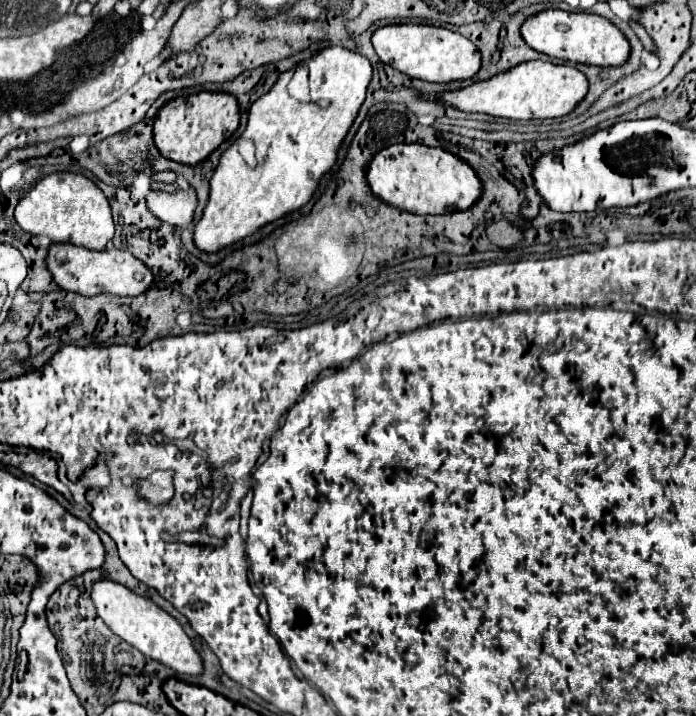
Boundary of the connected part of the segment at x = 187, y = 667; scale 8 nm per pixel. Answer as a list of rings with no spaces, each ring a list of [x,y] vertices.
[[[100,580],[92,586],[92,600],[94,600],[98,616],[126,644],[134,646],[144,656],[148,656],[152,660],[158,660],[164,666],[168,666],[168,668],[172,668],[180,674],[188,674],[188,676],[202,674],[202,668],[204,668],[202,658],[194,650],[190,638],[186,636],[186,632],[182,630],[178,620],[172,618],[170,614],[166,614],[154,602],[150,602],[150,598],[142,598],[142,596],[134,594],[132,590],[128,590],[126,586],[118,584],[118,582]]]

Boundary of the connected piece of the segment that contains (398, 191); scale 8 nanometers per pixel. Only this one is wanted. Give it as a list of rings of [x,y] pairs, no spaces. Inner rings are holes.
[[[394,144],[384,148],[366,170],[372,192],[386,204],[412,214],[450,214],[468,210],[482,196],[482,180],[474,168],[452,152],[424,144]]]

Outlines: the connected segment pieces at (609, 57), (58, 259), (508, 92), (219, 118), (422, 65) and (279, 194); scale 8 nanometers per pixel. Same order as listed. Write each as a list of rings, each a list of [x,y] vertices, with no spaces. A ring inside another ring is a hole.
[[[544,10],[530,16],[522,24],[522,38],[526,44],[550,58],[568,60],[592,66],[622,66],[630,56],[630,42],[626,36],[604,16],[590,12],[564,12]]]
[[[52,244],[48,254],[48,270],[54,274],[56,284],[62,290],[70,290],[82,296],[98,296],[98,294],[114,294],[114,296],[140,296],[144,294],[152,282],[154,274],[146,268],[144,262],[134,258],[130,252],[108,248],[104,252],[86,250],[74,244]]]
[[[534,60],[534,62],[522,62],[514,66],[514,70],[498,74],[480,84],[432,98],[442,100],[444,104],[464,112],[484,112],[490,116],[502,116],[510,120],[530,120],[530,118],[566,116],[578,106],[578,102],[586,96],[586,92],[588,92],[588,78],[574,66]]]
[[[198,92],[186,100],[168,102],[154,122],[154,144],[160,154],[172,162],[194,166],[208,158],[226,138],[230,138],[240,120],[238,102],[232,94],[224,92]]]
[[[394,24],[378,28],[372,36],[372,44],[384,64],[408,74],[410,78],[438,84],[468,80],[478,74],[482,62],[478,48],[468,38],[446,28],[426,24]]]
[[[328,46],[314,54],[310,60],[306,60],[306,66],[310,70],[310,102],[298,102],[288,94],[286,84],[292,78],[292,70],[280,74],[278,82],[272,86],[268,94],[258,98],[250,112],[248,112],[248,124],[242,132],[242,140],[252,140],[256,148],[256,166],[248,166],[244,158],[238,152],[238,146],[230,146],[222,158],[220,164],[214,170],[214,176],[210,178],[210,194],[208,204],[204,208],[202,218],[194,226],[194,246],[206,254],[214,254],[226,246],[232,246],[240,242],[246,236],[252,236],[256,230],[266,226],[272,220],[284,218],[292,214],[294,210],[302,208],[310,202],[312,194],[316,192],[320,178],[336,164],[338,160],[338,148],[342,146],[342,140],[346,138],[354,118],[358,116],[358,110],[366,98],[366,88],[372,80],[372,66],[368,58],[362,54],[354,54],[342,46]]]

